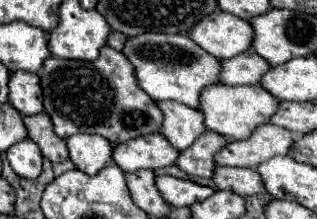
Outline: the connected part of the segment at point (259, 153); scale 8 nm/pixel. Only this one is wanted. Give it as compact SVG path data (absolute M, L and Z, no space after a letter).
M262 124L246 140L236 140L226 144L216 152L216 164L220 166L244 166L256 168L262 160L268 160L276 154L288 154L292 146L292 134L284 128L272 124Z

